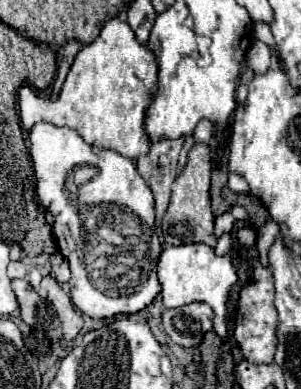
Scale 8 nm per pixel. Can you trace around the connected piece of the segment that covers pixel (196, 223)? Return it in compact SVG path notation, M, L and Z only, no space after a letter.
M195 144L189 150L189 162L183 170L183 174L173 182L171 202L169 208L161 220L163 236L167 246L181 246L181 244L193 244L203 242L209 246L217 244L217 236L213 232L213 210L211 210L211 194L209 194L209 182L211 182L211 156L207 144Z

